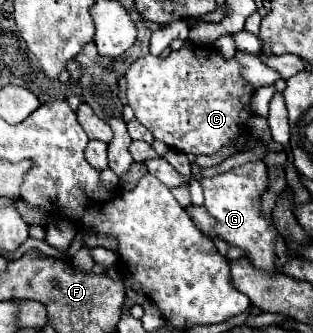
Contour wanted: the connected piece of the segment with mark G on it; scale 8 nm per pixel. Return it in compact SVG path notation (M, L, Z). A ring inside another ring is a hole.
M248 162L242 166L236 166L224 174L202 178L200 180L204 188L204 208L214 218L212 234L210 238L222 238L224 242L242 248L248 252L248 260L254 262L258 270L264 270L268 274L276 272L276 252L274 242L278 238L276 224L272 218L266 218L262 212L262 194L270 188L268 170L264 162Z

